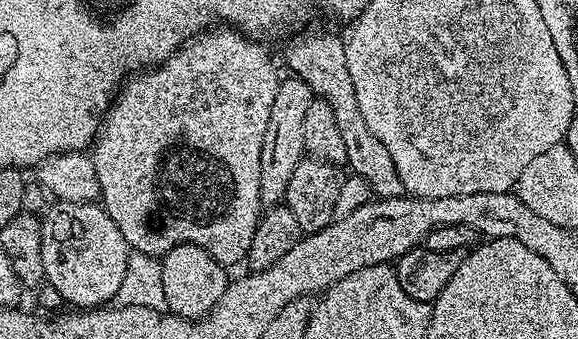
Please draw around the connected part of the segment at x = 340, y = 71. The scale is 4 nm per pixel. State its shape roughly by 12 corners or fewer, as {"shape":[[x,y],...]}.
{"shape":[[309,27],[285,63],[335,112],[345,163],[378,199],[406,194],[371,133],[347,69],[346,40]]}

